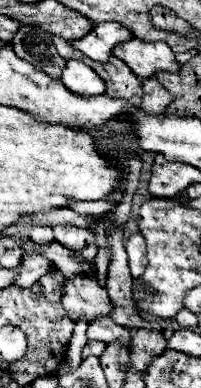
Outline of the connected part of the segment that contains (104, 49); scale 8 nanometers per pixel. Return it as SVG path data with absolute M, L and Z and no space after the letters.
M105 22L105 24L97 24L87 36L83 36L81 40L73 42L73 48L81 50L85 56L97 60L97 62L107 62L111 56L113 46L131 40L133 34L117 24L117 22Z

